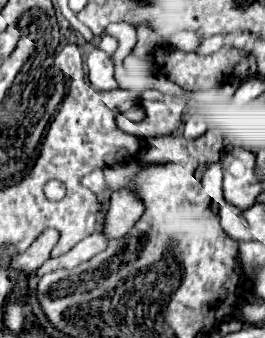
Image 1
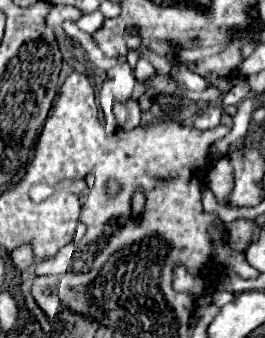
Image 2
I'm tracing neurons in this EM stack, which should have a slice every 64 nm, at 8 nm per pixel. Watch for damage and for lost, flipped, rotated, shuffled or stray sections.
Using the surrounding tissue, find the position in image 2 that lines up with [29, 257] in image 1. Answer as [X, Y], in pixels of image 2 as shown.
[15, 258]

